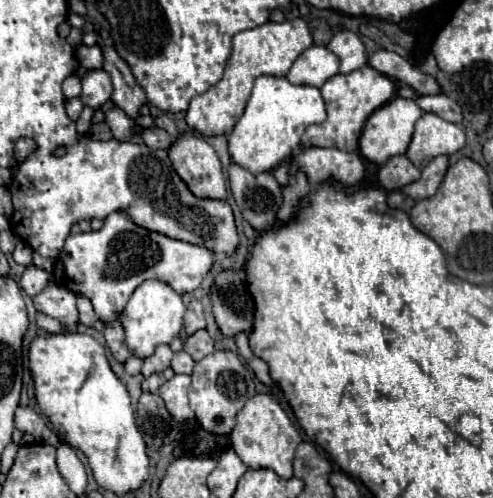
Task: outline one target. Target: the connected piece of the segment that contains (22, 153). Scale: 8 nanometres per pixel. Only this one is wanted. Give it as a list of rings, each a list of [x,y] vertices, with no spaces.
[[[20,138],[20,140],[16,142],[16,158],[18,158],[18,160],[26,158],[30,152],[34,152],[34,148],[36,148],[34,140],[30,140],[30,138]]]

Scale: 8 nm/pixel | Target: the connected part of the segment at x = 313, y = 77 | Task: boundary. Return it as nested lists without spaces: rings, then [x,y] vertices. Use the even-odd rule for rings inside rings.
[[[312,46],[304,50],[292,64],[286,78],[296,84],[308,84],[320,88],[340,68],[340,58],[326,46]]]

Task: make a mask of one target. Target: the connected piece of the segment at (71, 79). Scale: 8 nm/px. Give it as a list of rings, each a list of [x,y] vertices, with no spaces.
[[[68,76],[62,84],[62,90],[64,90],[64,96],[66,98],[74,98],[80,94],[80,80],[78,76]]]

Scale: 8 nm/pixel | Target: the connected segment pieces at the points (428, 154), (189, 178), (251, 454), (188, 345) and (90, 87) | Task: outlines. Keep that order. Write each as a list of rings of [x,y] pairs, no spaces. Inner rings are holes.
[[[424,114],[416,122],[412,142],[408,146],[408,160],[416,168],[428,166],[428,162],[440,154],[454,154],[464,146],[464,130],[458,124],[442,120],[438,114]]]
[[[184,132],[168,150],[178,176],[200,198],[226,198],[226,180],[214,148],[192,132]]]
[[[256,394],[246,402],[246,406],[238,414],[238,422],[234,430],[230,432],[230,440],[232,440],[234,452],[242,458],[242,462],[248,468],[254,468],[254,470],[270,468],[284,480],[292,478],[292,460],[294,460],[296,446],[302,442],[302,438],[295,424],[290,422],[288,414],[272,396]]]
[[[198,330],[198,332],[194,332],[192,336],[186,338],[184,350],[192,356],[192,360],[198,362],[200,358],[214,352],[214,340],[210,338],[210,334],[206,330]]]
[[[98,70],[98,76],[84,76],[82,78],[82,94],[80,100],[98,110],[104,102],[108,102],[112,96],[112,82],[110,76],[104,70]]]

